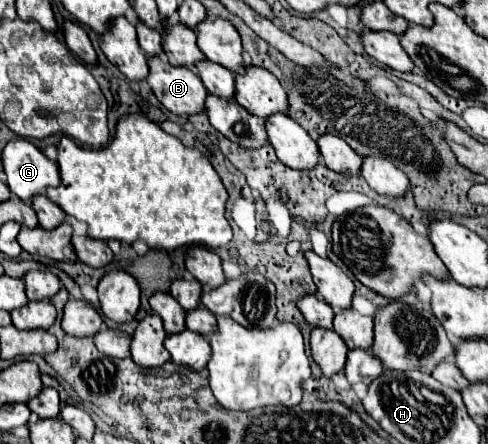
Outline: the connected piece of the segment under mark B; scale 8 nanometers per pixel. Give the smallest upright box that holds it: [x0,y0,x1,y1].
[145,57,207,115]

